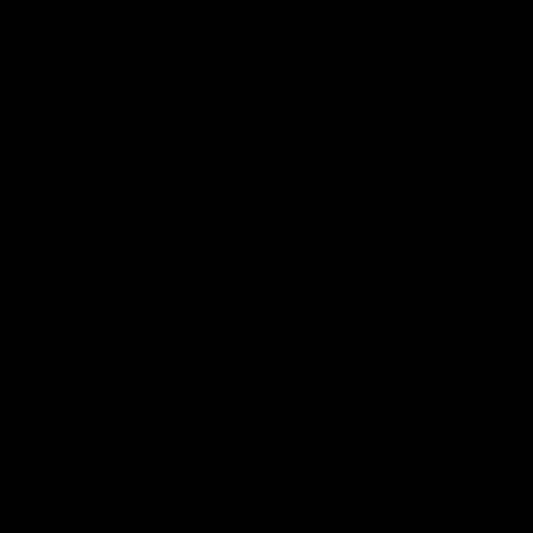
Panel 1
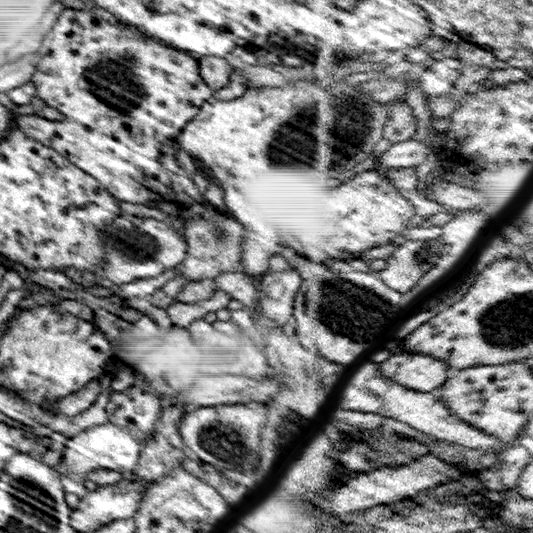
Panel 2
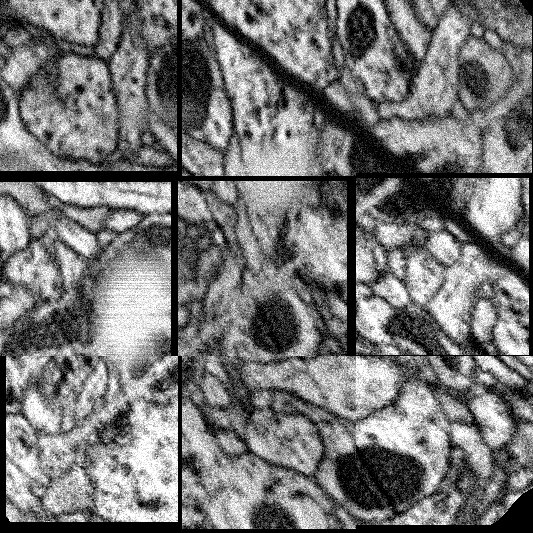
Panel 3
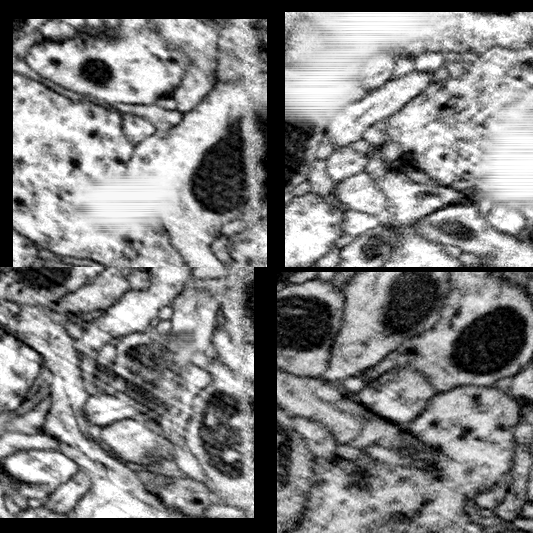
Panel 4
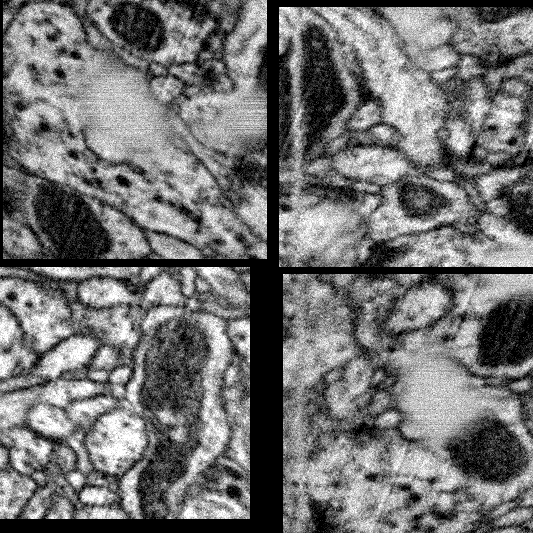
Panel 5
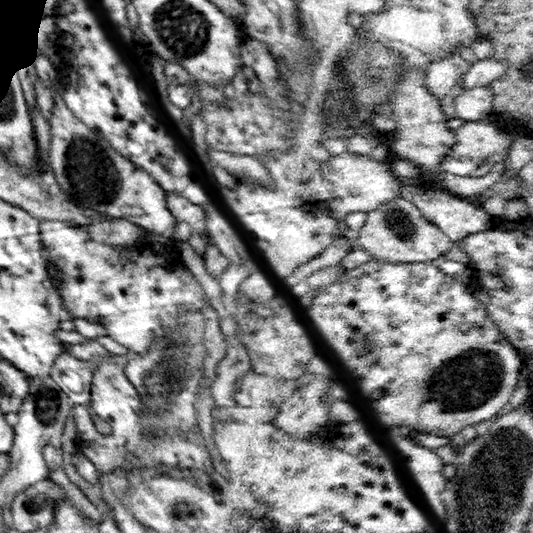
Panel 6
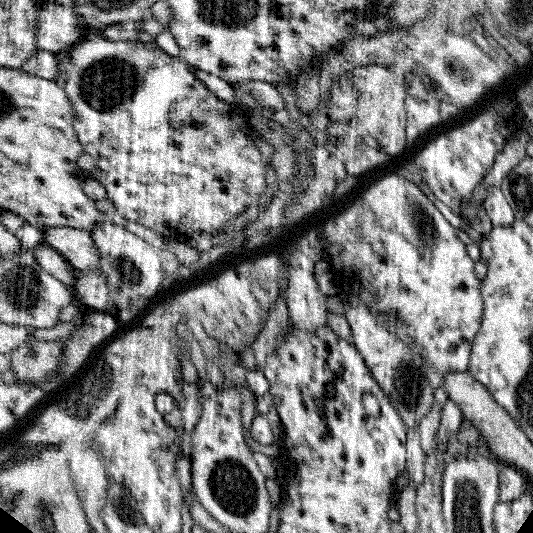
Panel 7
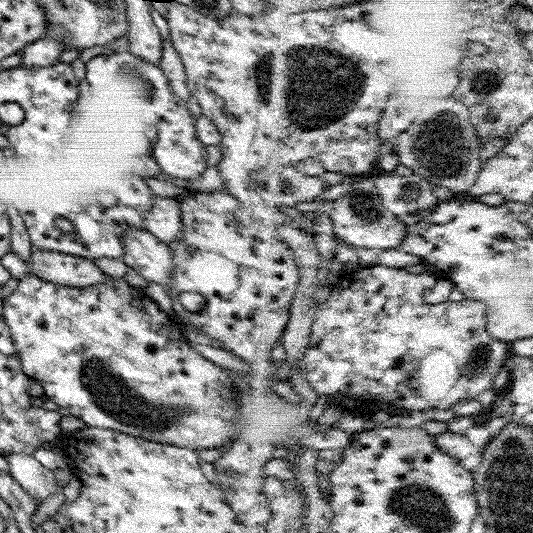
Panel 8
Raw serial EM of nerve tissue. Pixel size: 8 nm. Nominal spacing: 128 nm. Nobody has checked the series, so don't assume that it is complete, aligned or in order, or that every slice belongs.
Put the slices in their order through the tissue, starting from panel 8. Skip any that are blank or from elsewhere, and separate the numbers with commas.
8, 7, 6, 5, 3, 4, 2

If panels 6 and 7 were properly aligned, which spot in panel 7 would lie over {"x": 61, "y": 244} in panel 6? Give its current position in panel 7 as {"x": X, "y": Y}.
{"x": 456, "y": 329}

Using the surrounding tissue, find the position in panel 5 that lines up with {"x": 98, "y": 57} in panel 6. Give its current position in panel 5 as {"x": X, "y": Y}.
{"x": 35, "y": 117}

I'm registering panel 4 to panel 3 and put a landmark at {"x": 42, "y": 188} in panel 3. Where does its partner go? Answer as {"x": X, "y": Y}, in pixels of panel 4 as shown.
{"x": 27, "y": 416}

